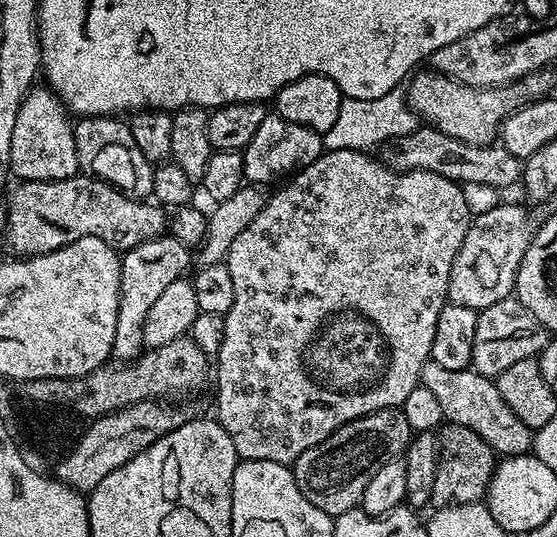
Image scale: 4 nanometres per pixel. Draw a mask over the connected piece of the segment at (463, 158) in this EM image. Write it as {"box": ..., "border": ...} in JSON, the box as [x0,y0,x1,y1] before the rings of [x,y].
{"box":[383,124,523,190],"border":[[[428,124],[396,139],[385,152],[383,161],[391,170],[426,170],[458,184],[470,182],[473,186],[494,186],[497,190],[503,189],[504,186],[516,187],[520,183],[523,169],[522,159],[507,152],[503,145],[467,144],[463,140],[455,140],[455,136],[439,132]]]}

